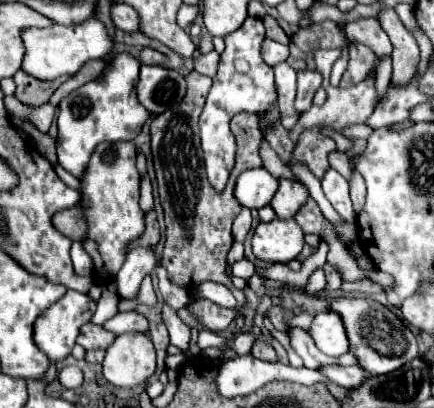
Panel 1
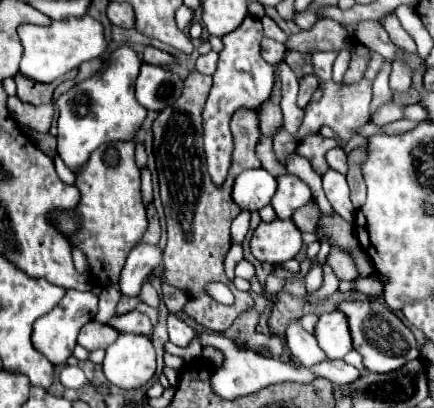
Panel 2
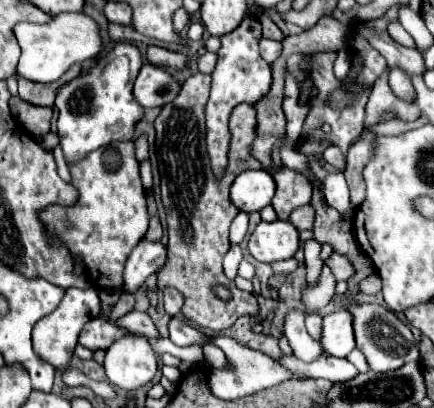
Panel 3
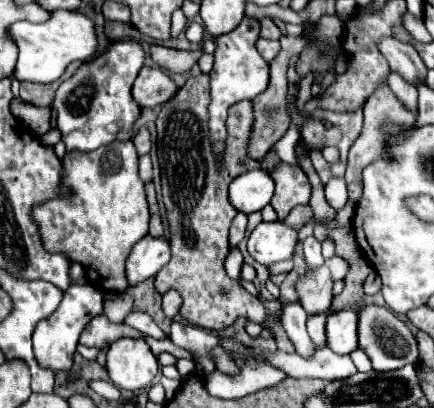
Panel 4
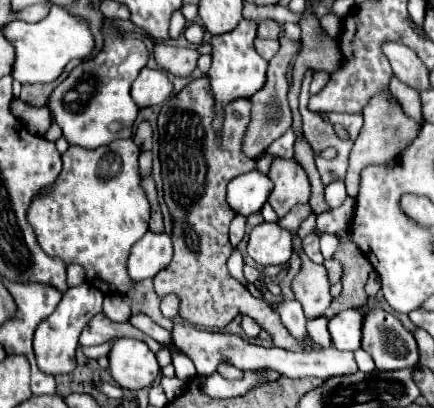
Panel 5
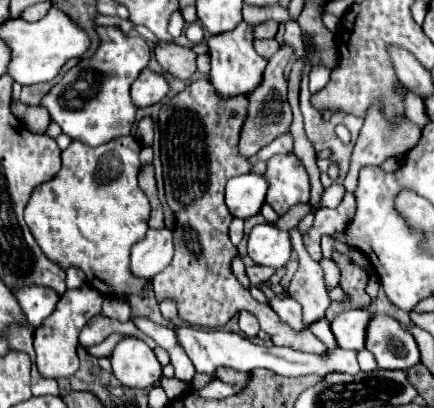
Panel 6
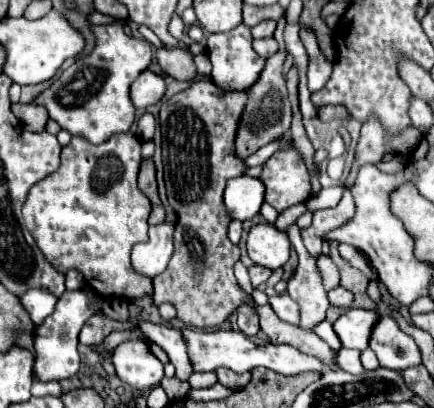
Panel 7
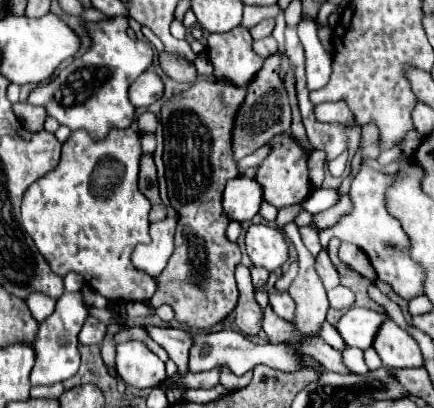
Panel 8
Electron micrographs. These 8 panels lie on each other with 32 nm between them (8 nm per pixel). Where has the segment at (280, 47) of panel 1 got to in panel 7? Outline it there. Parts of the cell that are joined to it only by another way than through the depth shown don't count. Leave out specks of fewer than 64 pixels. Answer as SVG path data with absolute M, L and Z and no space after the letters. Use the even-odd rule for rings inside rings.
M262 38L262 40L254 40L254 50L258 56L268 58L272 54L278 52L278 42L274 38Z

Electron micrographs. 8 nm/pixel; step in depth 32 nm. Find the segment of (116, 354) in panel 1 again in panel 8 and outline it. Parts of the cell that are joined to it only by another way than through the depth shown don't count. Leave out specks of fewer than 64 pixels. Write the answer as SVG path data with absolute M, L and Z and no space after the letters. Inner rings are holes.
M124 342L116 348L116 370L134 388L156 388L166 378L164 362L142 342Z

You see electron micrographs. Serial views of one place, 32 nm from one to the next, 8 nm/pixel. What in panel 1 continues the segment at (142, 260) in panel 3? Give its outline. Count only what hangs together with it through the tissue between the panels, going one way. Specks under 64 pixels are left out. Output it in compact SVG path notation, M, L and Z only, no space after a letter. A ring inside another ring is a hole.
M134 248L128 252L124 266L116 276L116 286L120 298L136 298L140 284L146 274L150 274L158 266L158 256L154 248Z

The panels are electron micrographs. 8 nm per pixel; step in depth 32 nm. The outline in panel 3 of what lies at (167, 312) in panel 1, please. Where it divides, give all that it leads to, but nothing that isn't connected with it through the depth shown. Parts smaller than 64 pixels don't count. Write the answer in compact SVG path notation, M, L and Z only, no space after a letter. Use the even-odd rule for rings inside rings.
M172 318L170 320L170 340L176 344L176 346L192 346L192 344L202 344L208 346L212 344L212 336L204 334L202 330L190 326L190 324L184 324L182 320L176 320Z

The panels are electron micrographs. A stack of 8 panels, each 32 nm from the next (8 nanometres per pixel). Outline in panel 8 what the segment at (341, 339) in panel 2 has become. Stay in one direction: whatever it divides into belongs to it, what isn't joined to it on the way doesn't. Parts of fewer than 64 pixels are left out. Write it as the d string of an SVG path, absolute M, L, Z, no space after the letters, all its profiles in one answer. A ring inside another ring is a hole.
M348 308L346 314L336 324L336 330L342 334L348 346L368 350L374 344L374 338L380 326L388 320L388 314L380 314L368 308Z

